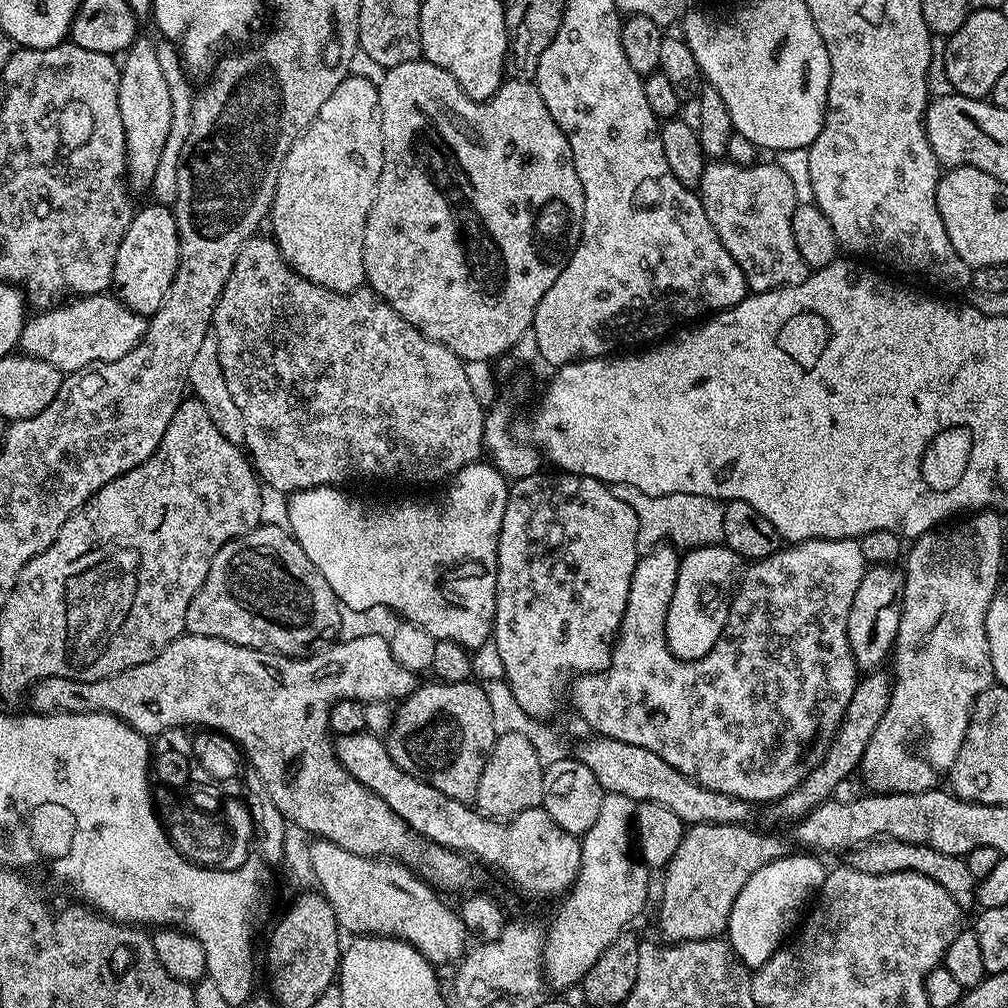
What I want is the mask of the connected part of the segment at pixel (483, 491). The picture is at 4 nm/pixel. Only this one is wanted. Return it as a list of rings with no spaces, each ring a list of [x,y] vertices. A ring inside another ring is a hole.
[[[477,462],[468,464],[462,470],[458,470],[455,476],[451,477],[448,489],[441,494],[440,500],[412,500],[409,504],[392,504],[389,508],[367,508],[360,500],[355,500],[352,496],[347,496],[345,489],[340,486],[325,486],[323,488],[303,488],[300,492],[291,493],[287,497],[288,503],[288,525],[292,536],[302,546],[302,550],[306,550],[306,558],[310,558],[310,562],[314,562],[314,566],[318,566],[318,574],[322,574],[322,578],[326,578],[326,582],[330,582],[330,590],[334,590],[337,600],[345,609],[350,609],[353,613],[364,614],[369,610],[373,610],[376,606],[384,606],[391,608],[392,611],[400,618],[403,618],[407,623],[417,624],[427,630],[436,641],[449,640],[450,642],[458,643],[467,650],[475,650],[480,648],[484,643],[490,640],[494,632],[494,621],[496,619],[496,571],[498,570],[498,538],[502,530],[502,514],[506,514],[506,502],[508,501],[508,490],[510,487],[509,481],[501,474],[498,469],[488,462]]]

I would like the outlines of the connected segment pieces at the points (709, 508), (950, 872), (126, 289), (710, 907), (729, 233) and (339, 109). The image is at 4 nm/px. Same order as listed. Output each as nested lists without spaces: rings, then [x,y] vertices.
[[[616,484],[611,489],[616,498],[622,499],[631,506],[639,520],[637,555],[648,556],[656,547],[669,541],[666,540],[668,538],[672,538],[673,545],[682,548],[717,547],[723,543],[725,512],[719,506],[720,502],[712,497],[700,496],[700,494],[682,494],[681,492],[650,496],[629,484]]]
[[[877,838],[868,841],[867,844],[859,845],[851,853],[851,867],[866,874],[881,876],[882,874],[894,874],[895,872],[917,872],[942,886],[950,898],[961,910],[968,910],[968,907],[975,905],[976,885],[978,881],[974,874],[970,874],[970,866],[967,859],[962,856],[951,856],[942,854],[942,850],[934,850],[928,844],[915,844],[914,842],[902,842],[891,838]]]
[[[148,202],[141,212],[139,209],[133,215],[122,238],[122,246],[118,246],[118,258],[114,258],[111,291],[131,312],[150,318],[162,306],[174,282],[179,257],[180,239],[176,215],[172,213],[169,205]]]
[[[694,824],[685,831],[682,842],[669,862],[664,876],[664,901],[660,904],[660,932],[665,941],[714,940],[723,937],[728,931],[730,910],[734,898],[746,886],[746,882],[762,866],[773,864],[783,856],[789,855],[790,848],[780,836],[767,836],[764,832],[755,832],[742,824]]]
[[[708,162],[704,165],[704,173],[700,179],[698,195],[706,214],[712,219],[716,233],[722,238],[726,250],[740,262],[740,269],[752,292],[768,292],[771,288],[785,288],[787,284],[800,284],[810,274],[810,269],[798,254],[798,246],[794,246],[794,230],[792,215],[796,209],[794,186],[786,170],[782,170],[775,162],[757,162],[743,168],[731,162]]]
[[[350,74],[338,90],[322,102],[322,110],[318,110],[308,129],[292,143],[278,174],[270,213],[270,235],[276,241],[281,258],[299,276],[331,292],[345,294],[355,292],[365,283],[362,238],[378,190],[383,161],[379,87],[364,76]]]

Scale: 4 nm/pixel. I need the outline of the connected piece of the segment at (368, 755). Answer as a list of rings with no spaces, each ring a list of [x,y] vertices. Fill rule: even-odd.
[[[367,730],[336,736],[334,747],[340,765],[354,778],[358,778],[362,786],[378,794],[378,798],[382,798],[382,802],[386,802],[386,806],[390,806],[390,810],[394,810],[394,814],[398,814],[398,818],[406,821],[409,828],[413,828],[418,835],[425,836],[444,848],[453,848],[455,852],[465,853],[477,861],[480,859],[482,863],[497,868],[514,887],[521,888],[528,896],[556,896],[558,894],[560,896],[567,893],[574,885],[581,864],[581,839],[575,833],[562,830],[553,816],[542,806],[522,810],[518,815],[501,822],[499,819],[485,816],[471,803],[450,798],[442,794],[442,790],[402,770],[396,765],[394,758],[390,758],[387,743]]]

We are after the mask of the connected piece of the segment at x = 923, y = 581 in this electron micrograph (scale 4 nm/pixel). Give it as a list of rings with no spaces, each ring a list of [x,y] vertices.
[[[996,510],[977,511],[956,522],[961,524],[953,523],[925,536],[915,537],[911,541],[912,549],[909,552],[907,549],[904,605],[898,622],[896,647],[890,653],[892,693],[886,712],[859,764],[859,771],[864,772],[873,793],[933,791],[939,785],[936,783],[951,773],[958,750],[962,750],[976,696],[982,694],[982,690],[993,687],[986,614],[1002,580],[1000,555],[1004,552],[1004,524],[999,515],[1001,513]]]

